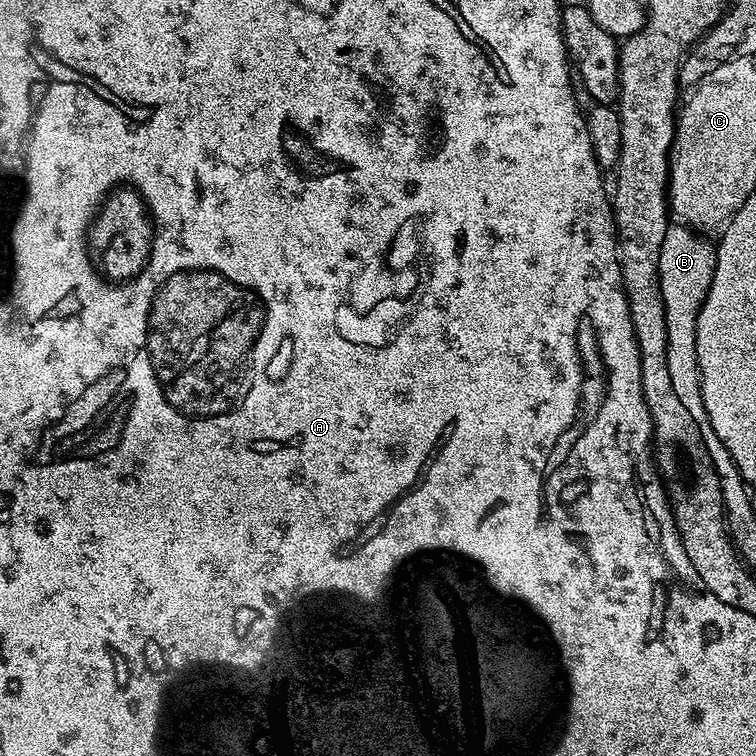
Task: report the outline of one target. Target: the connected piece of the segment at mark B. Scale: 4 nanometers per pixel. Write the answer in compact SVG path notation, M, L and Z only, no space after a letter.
M687 226L669 227L660 251L660 297L666 310L668 335L667 362L672 365L671 385L694 388L702 395L700 381L700 311L708 301L710 282L714 282L716 250L707 235Z

